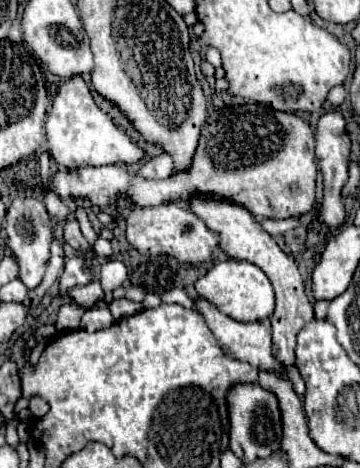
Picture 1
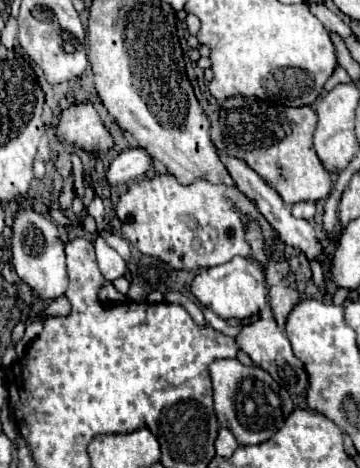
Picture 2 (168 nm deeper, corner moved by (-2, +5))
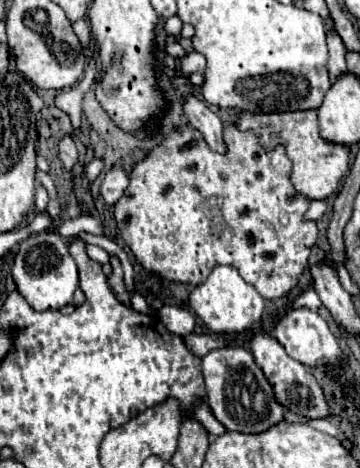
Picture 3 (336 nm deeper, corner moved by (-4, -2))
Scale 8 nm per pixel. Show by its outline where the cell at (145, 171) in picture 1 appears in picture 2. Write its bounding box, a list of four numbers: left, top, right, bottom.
[106,148,152,186]

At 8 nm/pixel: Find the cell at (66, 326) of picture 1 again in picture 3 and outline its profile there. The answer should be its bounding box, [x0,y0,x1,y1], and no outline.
[12,231,78,311]

